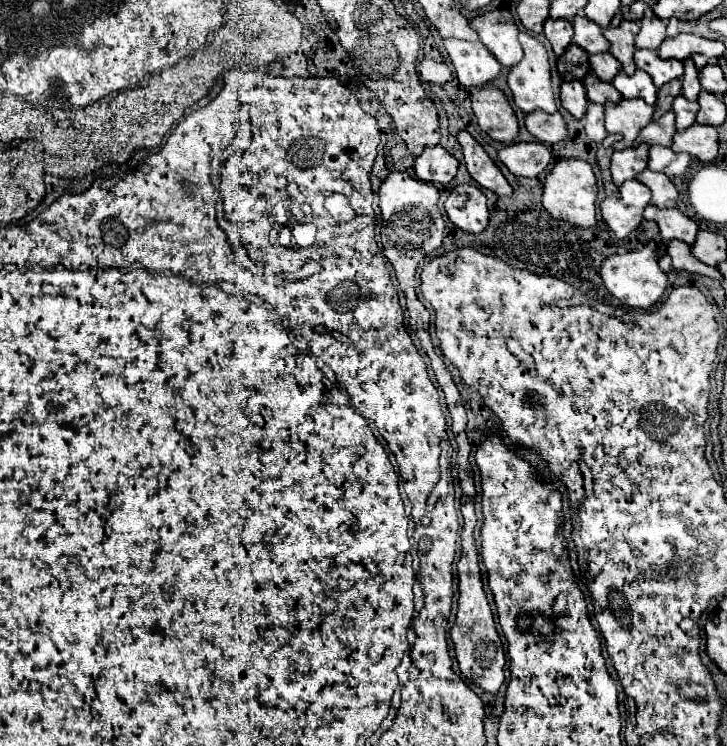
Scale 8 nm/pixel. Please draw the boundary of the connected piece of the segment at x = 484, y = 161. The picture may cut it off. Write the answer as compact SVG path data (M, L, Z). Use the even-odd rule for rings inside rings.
M461 130L457 134L457 140L463 148L465 164L467 164L467 170L471 174L471 178L479 186L495 192L497 196L511 196L513 188L509 186L509 182L505 180L501 170L495 166L495 162L489 158L489 154L479 146L479 142L465 130Z

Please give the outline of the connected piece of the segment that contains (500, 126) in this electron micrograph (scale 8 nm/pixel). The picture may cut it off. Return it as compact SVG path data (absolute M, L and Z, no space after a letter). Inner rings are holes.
M485 86L473 92L473 114L479 128L497 142L513 142L519 132L517 116L505 98L505 94L495 86Z

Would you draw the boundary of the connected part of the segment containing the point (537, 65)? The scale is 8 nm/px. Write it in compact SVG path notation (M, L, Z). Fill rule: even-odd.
M525 32L519 34L519 42L525 56L507 74L507 84L513 92L517 108L523 112L533 112L537 108L549 114L557 112L545 46Z

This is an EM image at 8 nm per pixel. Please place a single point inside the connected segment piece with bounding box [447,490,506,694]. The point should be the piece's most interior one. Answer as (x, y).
(481, 658)

